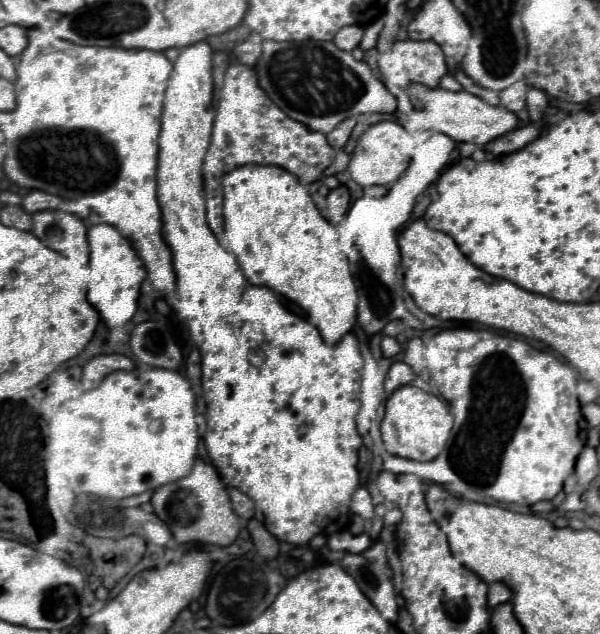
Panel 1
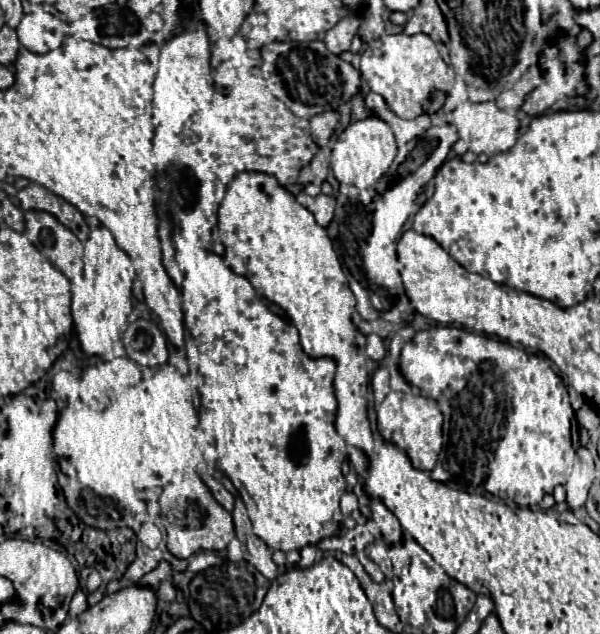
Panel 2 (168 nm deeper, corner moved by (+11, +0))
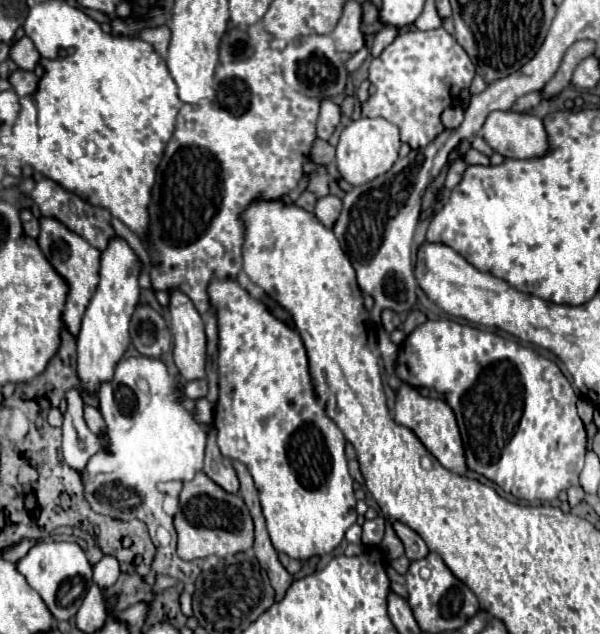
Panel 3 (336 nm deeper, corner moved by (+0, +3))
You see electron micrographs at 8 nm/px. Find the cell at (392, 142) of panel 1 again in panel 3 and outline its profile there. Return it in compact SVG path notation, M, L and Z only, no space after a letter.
M383 117L377 119L357 119L351 121L337 143L337 171L353 187L363 185L383 173L387 173L399 157L399 129Z

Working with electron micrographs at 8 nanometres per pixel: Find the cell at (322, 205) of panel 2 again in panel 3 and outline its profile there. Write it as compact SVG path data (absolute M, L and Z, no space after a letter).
M335 195L321 197L321 199L317 201L317 205L315 205L315 211L313 211L313 215L315 215L327 229L331 229L331 227L335 225L339 213L341 213L341 199L335 197Z

